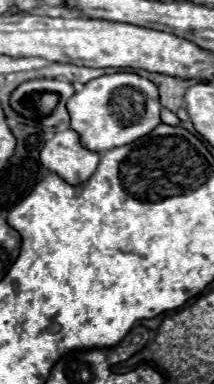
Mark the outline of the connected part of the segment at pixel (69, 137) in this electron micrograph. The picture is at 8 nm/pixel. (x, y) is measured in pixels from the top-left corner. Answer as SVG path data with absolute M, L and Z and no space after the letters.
M64 130L56 132L54 138L44 144L40 150L40 162L64 182L80 186L96 172L100 156L96 152L84 150L74 130Z

